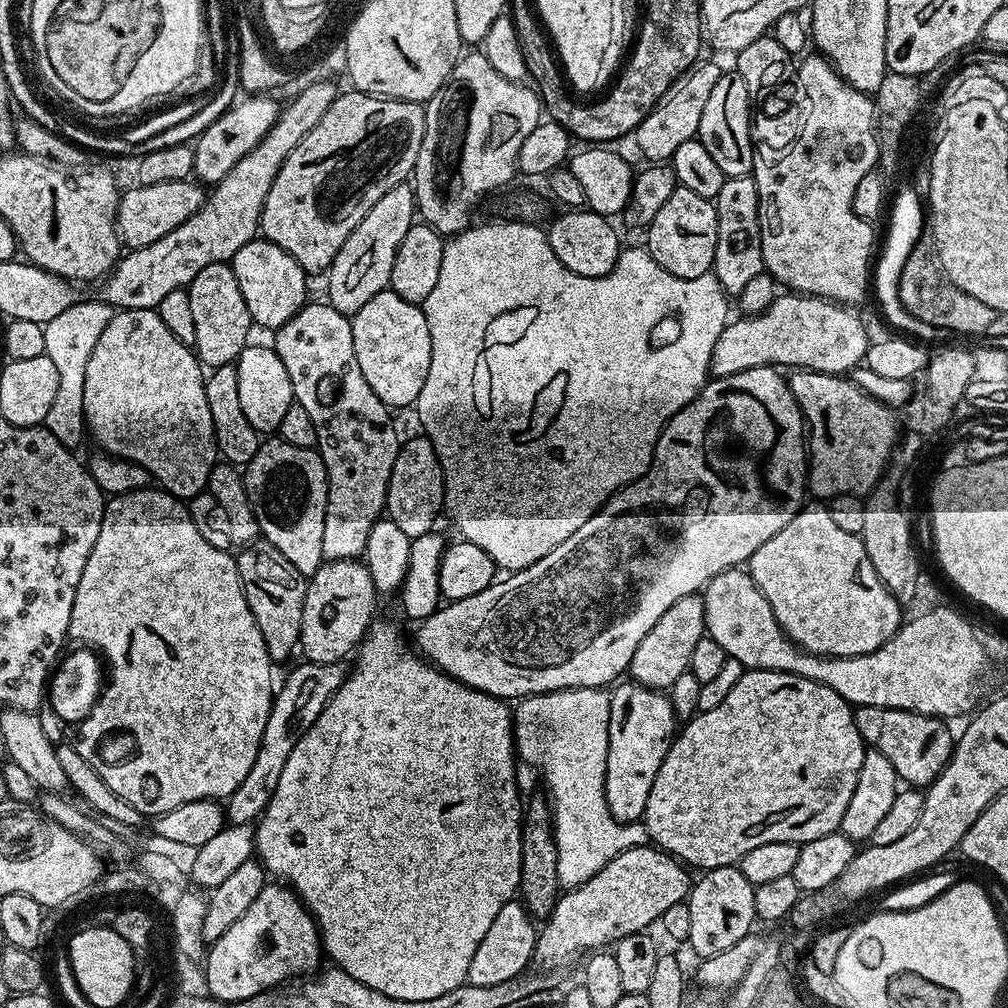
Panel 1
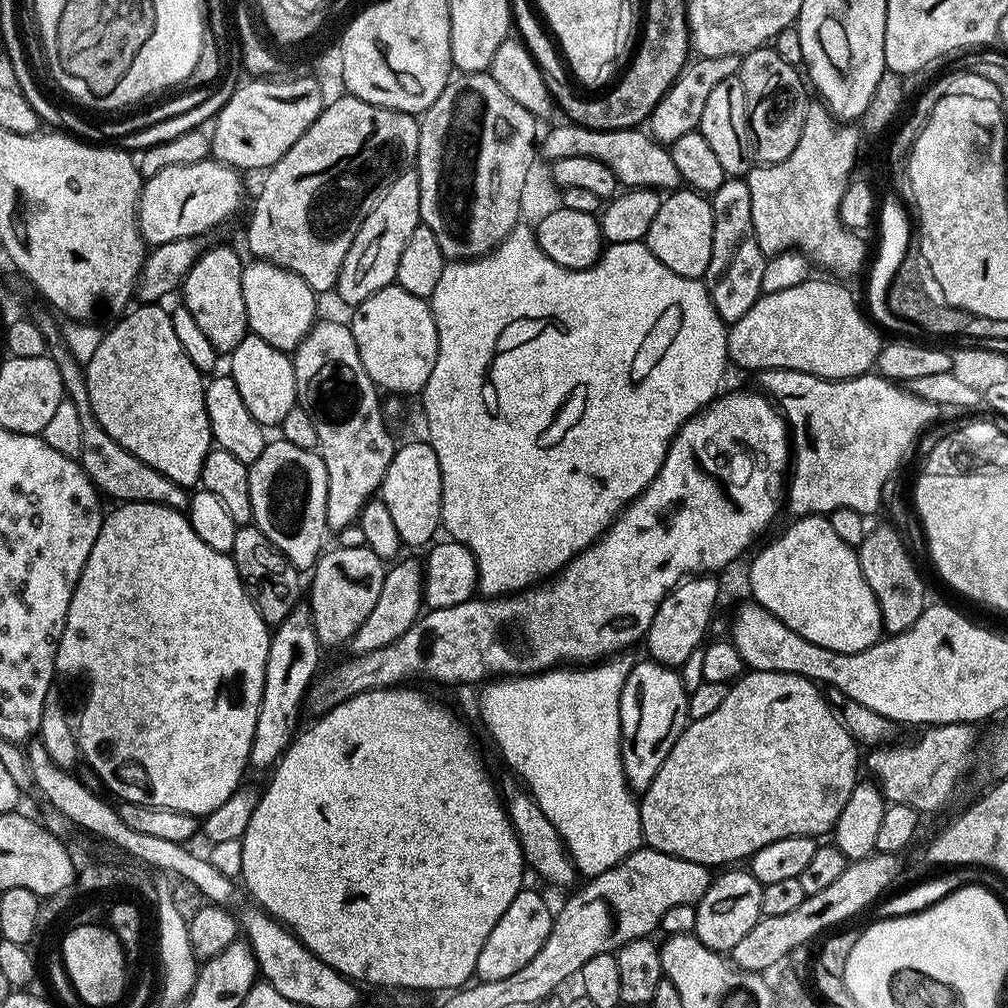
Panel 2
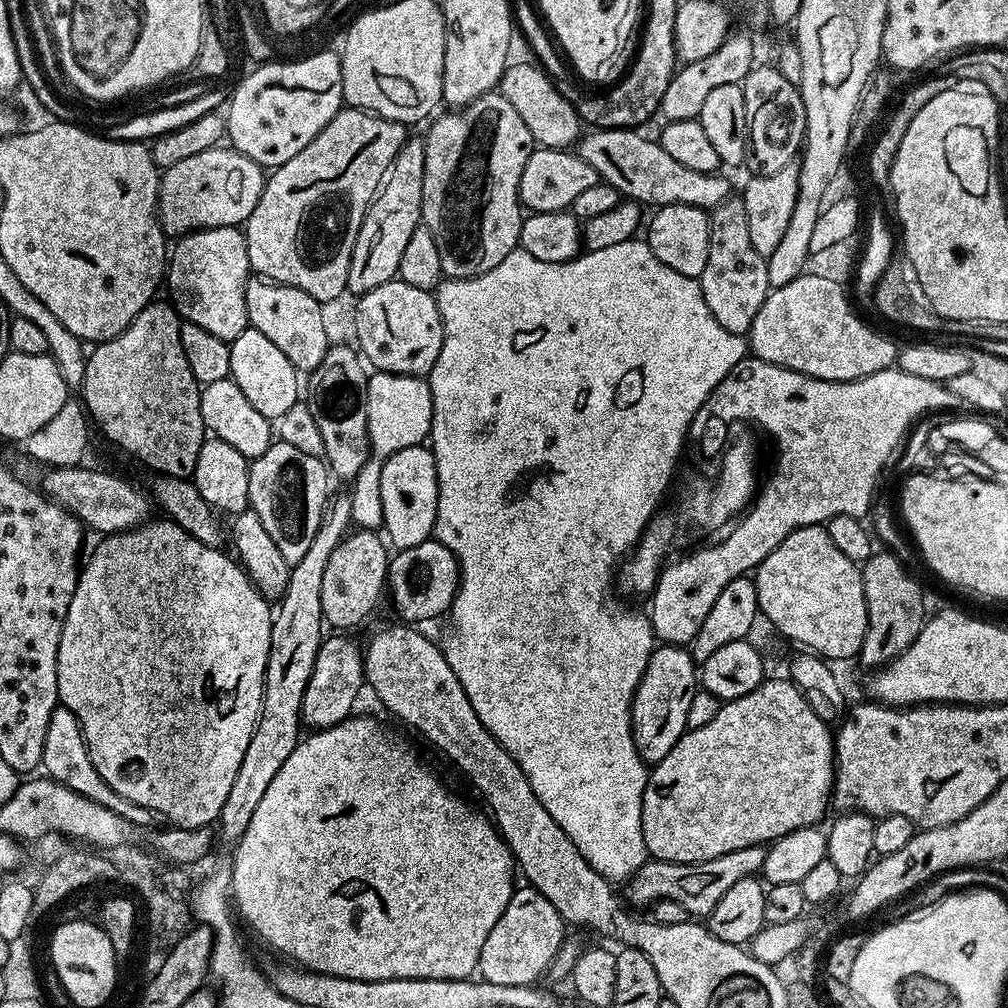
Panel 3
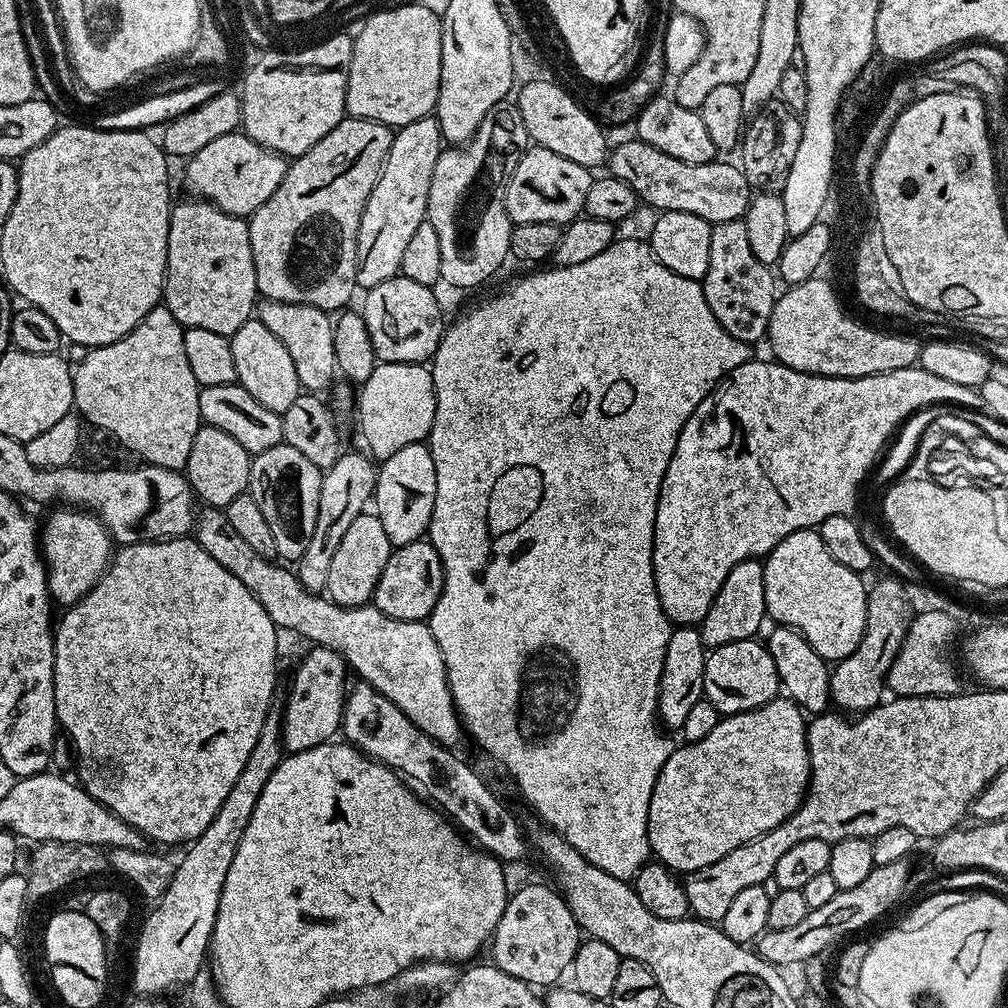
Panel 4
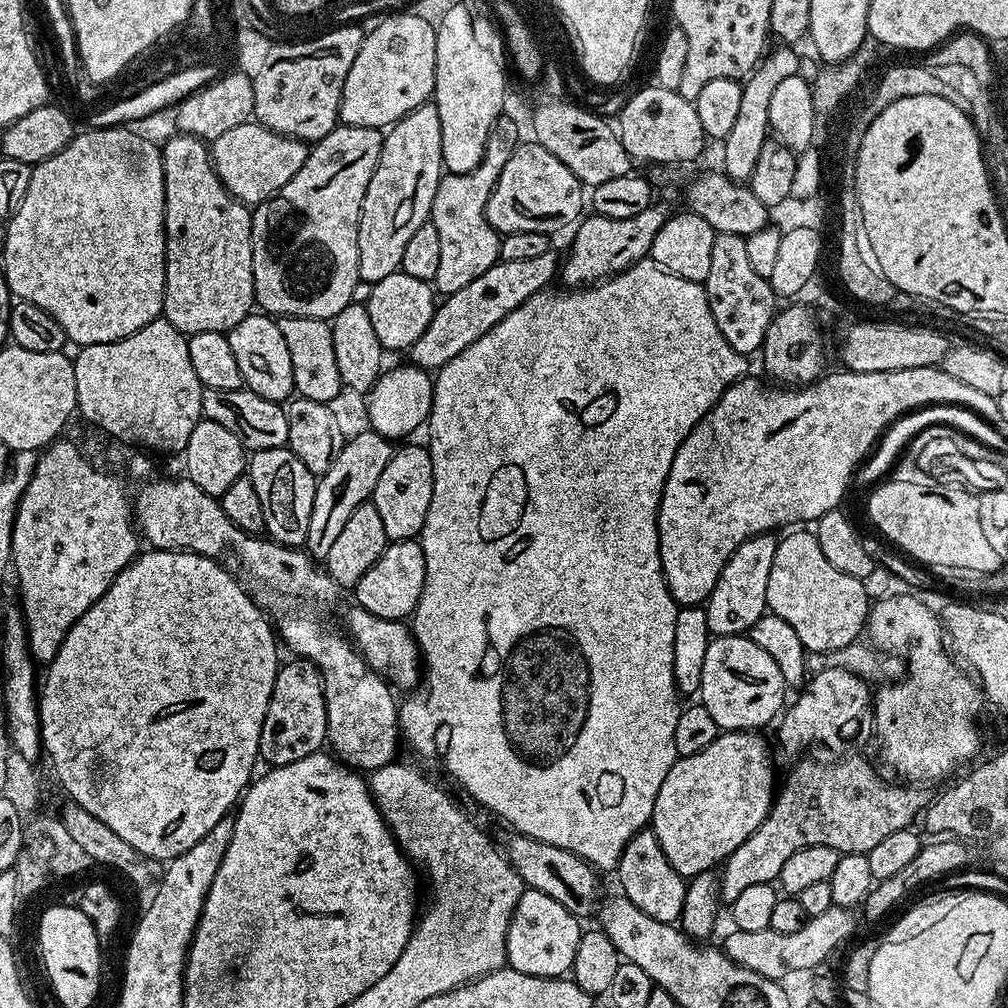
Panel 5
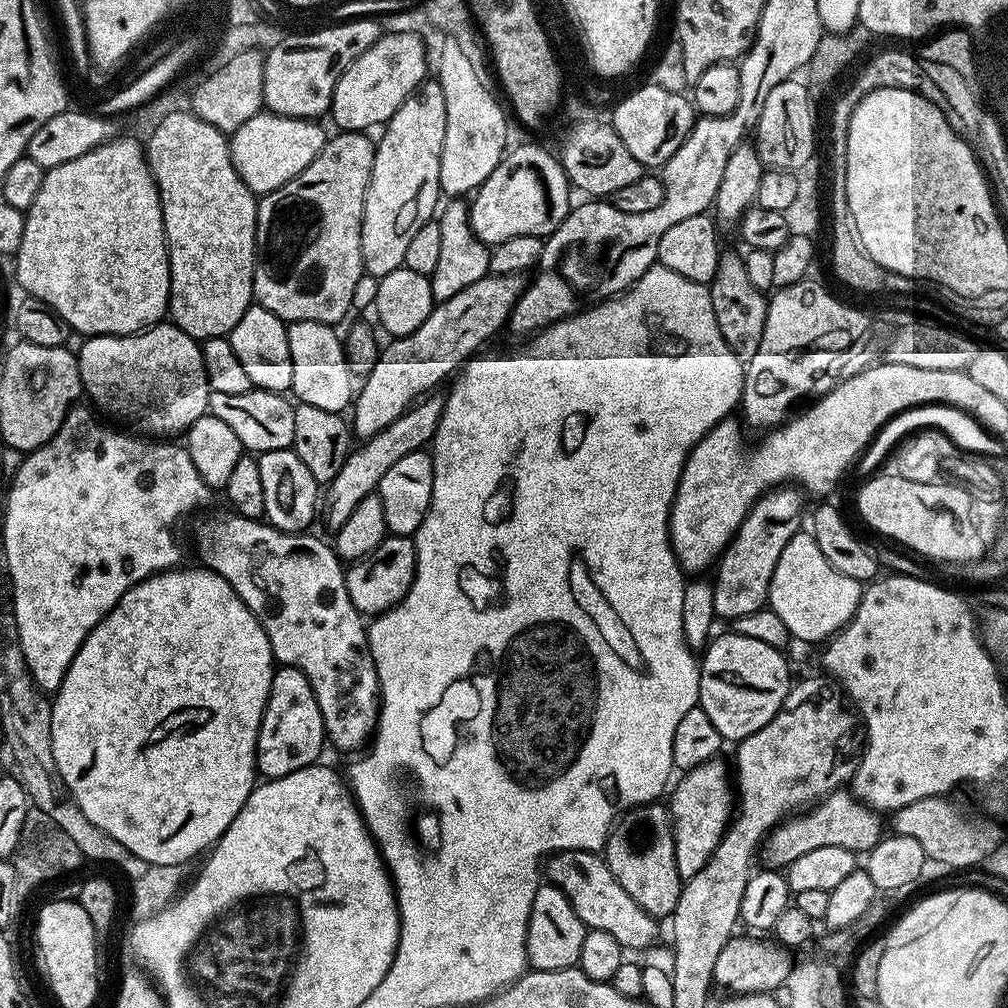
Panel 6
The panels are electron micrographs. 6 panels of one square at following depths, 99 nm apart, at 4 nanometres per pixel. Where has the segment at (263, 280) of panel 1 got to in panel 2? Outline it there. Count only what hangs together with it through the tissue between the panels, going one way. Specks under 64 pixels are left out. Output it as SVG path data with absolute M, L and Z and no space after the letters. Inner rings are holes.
M249 259L242 270L242 302L246 302L246 318L251 335L270 342L279 352L289 354L303 342L318 319L317 293L298 274L268 260Z

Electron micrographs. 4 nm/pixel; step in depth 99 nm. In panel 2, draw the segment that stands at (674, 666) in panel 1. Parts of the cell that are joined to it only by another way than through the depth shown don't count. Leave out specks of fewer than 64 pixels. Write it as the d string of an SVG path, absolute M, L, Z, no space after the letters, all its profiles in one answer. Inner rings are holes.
M696 574L685 578L666 594L650 622L646 637L647 655L660 664L679 666L705 643L708 623L716 612L716 603L720 600L720 584L712 574Z

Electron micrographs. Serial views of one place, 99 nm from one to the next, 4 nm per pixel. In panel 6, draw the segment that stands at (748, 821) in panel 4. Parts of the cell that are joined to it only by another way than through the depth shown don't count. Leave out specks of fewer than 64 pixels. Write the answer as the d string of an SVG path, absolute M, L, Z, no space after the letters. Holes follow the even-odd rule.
M723 759L708 760L702 766L683 773L671 789L672 801L667 801L668 814L672 818L674 834L674 862L681 881L694 878L702 866L714 854L718 842L724 837L734 816L734 788L730 783L730 768L723 764Z

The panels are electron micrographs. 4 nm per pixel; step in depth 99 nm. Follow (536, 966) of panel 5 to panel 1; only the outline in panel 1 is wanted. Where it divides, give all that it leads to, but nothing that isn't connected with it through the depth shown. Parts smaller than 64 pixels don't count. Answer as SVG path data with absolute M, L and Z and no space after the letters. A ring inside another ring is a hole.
M513 898L498 910L490 930L478 942L478 950L474 950L474 958L470 958L470 970L467 983L474 986L498 986L502 982L521 975L533 963L536 954L537 925L534 917L519 899Z

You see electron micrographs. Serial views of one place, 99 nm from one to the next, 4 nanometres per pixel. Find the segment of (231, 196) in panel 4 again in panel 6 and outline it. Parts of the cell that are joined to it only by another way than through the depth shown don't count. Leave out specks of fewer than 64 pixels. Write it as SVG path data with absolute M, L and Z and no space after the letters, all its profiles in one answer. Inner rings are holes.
M267 110L250 118L236 132L231 133L228 149L234 162L234 170L246 182L250 191L257 194L273 192L288 184L318 158L326 143L326 135L316 120L303 120L289 116L276 116Z

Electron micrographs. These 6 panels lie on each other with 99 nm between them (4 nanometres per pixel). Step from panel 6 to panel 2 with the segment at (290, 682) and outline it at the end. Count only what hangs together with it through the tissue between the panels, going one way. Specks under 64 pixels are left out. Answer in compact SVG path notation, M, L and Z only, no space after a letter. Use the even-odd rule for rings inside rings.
M397 559L393 563L397 564L385 571L382 594L378 594L378 606L374 606L366 622L362 622L362 626L358 626L353 634L350 641L351 655L370 654L370 650L382 650L390 646L390 642L402 638L402 634L406 634L406 630L410 630L410 626L414 626L420 619L424 604L424 566L419 559L404 559Z

